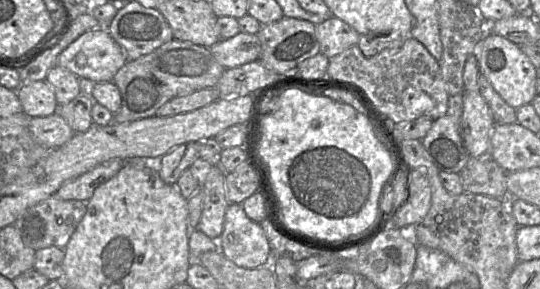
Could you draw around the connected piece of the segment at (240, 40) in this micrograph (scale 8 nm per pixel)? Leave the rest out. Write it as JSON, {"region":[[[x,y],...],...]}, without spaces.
{"region":[[[239,32],[237,35],[221,39],[210,47],[214,58],[225,69],[235,68],[252,61],[257,61],[261,44],[257,34]]]}

